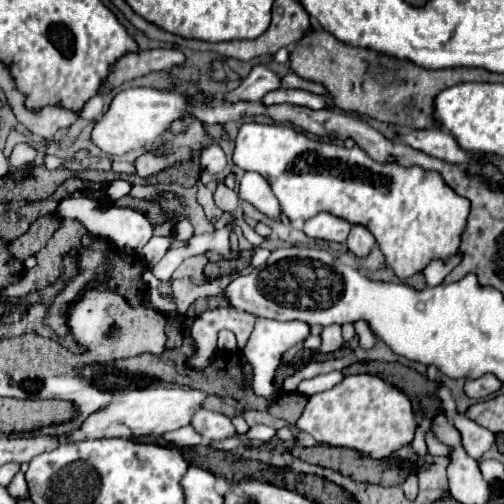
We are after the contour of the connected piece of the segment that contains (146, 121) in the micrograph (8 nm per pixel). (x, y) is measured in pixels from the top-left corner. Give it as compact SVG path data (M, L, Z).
M128 88L118 92L108 110L94 122L90 140L108 156L122 156L130 150L140 150L158 140L162 132L168 130L170 122L188 112L186 94L174 90L156 90L156 88Z

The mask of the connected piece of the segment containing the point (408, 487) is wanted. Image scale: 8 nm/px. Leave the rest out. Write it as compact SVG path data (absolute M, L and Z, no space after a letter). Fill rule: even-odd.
M412 472L412 474L404 480L402 488L404 488L404 492L406 492L406 496L408 496L410 500L416 498L416 494L418 494L418 476L416 476L416 472Z

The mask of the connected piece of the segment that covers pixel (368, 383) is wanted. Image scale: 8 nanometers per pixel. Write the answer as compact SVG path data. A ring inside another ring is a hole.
M372 374L346 376L334 388L314 394L298 420L298 430L312 434L320 444L352 448L376 460L384 460L408 446L414 438L414 428L416 420L410 400Z

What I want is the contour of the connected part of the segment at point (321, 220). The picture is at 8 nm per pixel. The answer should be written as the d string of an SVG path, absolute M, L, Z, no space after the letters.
M320 212L316 216L312 216L310 220L306 220L304 224L304 234L310 238L318 238L318 240L328 240L328 242L340 242L344 244L348 234L352 230L352 224L328 214L328 212Z

